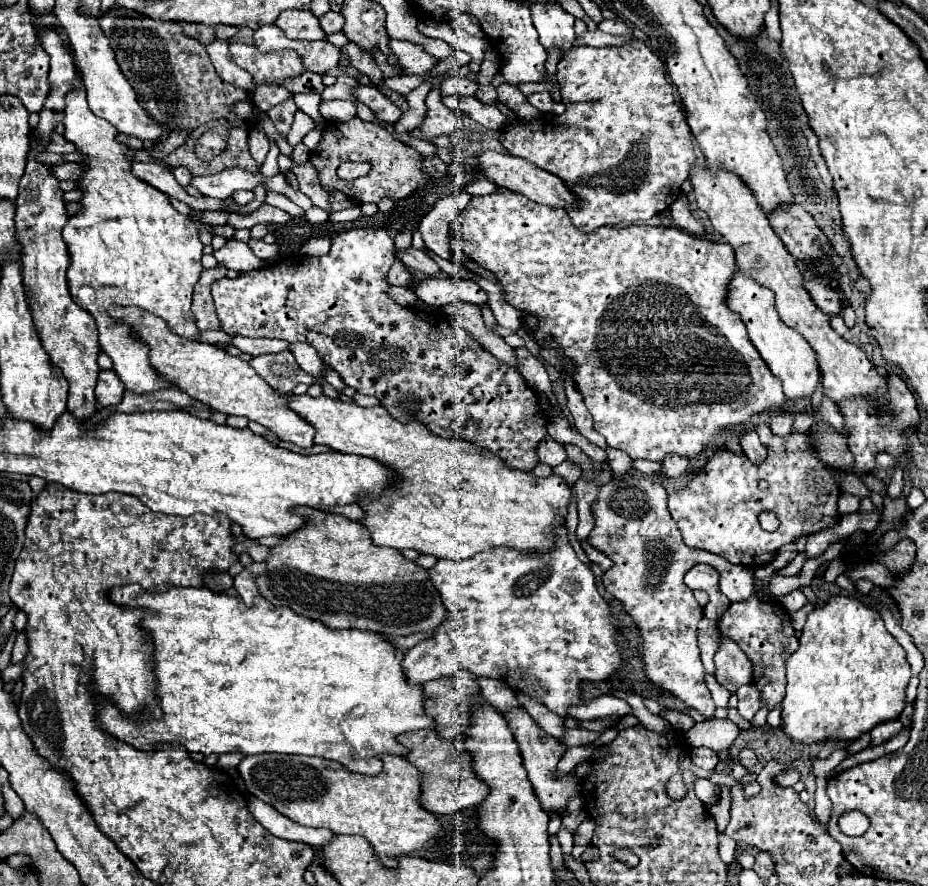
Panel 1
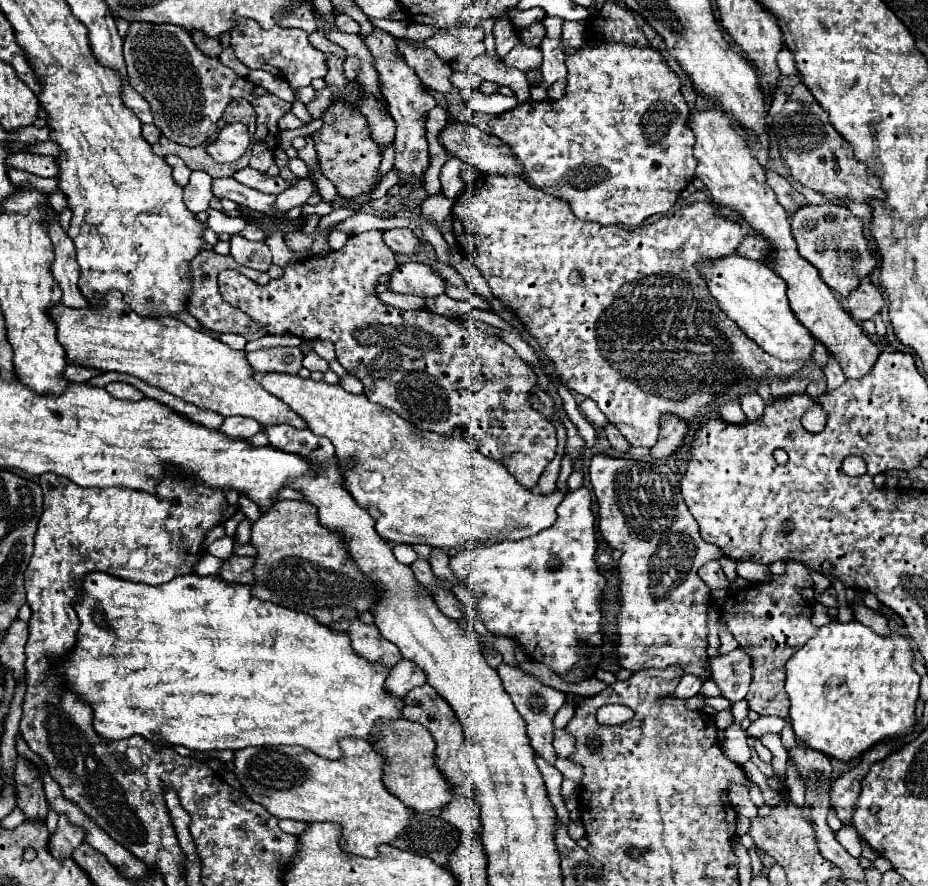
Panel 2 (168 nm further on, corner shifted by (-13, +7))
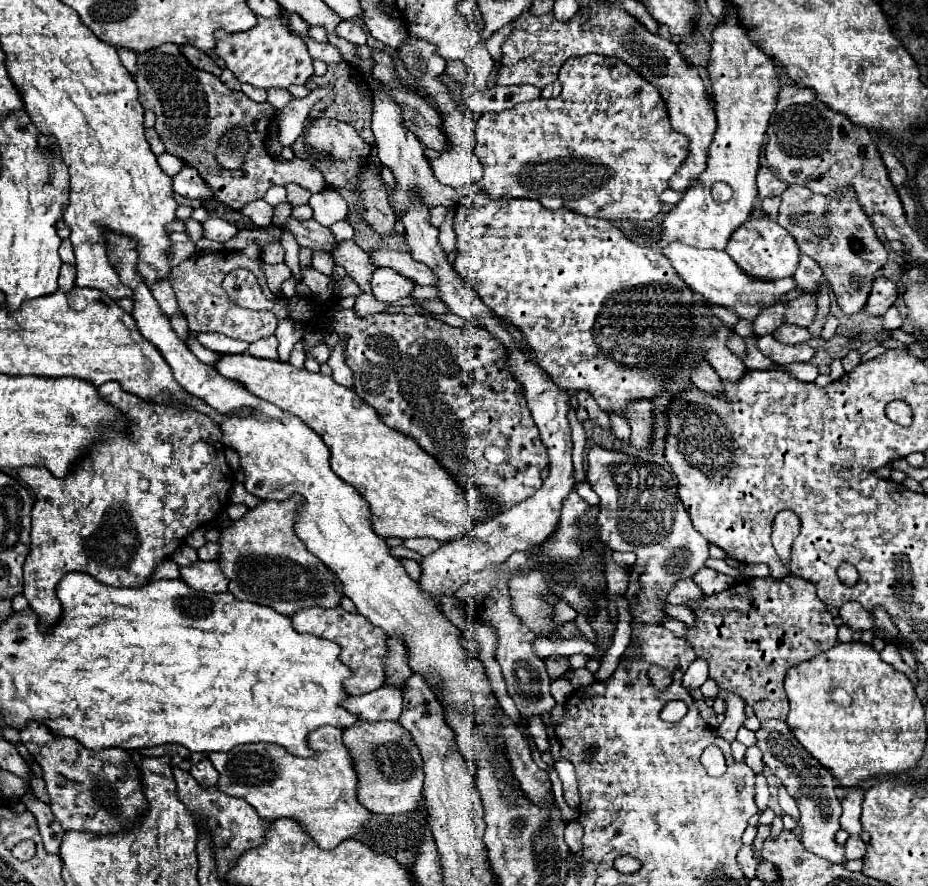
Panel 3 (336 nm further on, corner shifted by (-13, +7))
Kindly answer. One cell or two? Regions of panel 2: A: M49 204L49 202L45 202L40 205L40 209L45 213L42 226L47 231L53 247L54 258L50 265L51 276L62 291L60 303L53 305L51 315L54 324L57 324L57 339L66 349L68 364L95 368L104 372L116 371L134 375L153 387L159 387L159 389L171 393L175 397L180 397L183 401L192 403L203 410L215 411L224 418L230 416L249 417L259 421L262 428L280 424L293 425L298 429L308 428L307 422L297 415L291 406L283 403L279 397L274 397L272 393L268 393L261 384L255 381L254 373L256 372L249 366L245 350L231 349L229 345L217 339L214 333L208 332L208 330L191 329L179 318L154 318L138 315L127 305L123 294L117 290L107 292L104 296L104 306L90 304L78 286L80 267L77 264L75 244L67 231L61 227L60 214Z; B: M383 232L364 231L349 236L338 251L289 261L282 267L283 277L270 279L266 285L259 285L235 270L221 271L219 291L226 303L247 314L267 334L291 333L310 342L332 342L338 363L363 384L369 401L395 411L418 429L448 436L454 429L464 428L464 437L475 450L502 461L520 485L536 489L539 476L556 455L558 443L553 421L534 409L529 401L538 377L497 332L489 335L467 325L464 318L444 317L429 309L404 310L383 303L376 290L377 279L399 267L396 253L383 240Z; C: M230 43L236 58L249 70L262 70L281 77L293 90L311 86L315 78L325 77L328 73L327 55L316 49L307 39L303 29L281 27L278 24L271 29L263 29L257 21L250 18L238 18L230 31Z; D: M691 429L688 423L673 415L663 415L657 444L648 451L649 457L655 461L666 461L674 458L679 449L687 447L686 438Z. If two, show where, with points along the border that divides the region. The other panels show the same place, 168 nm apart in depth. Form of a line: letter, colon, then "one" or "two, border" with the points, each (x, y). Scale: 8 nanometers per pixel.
A: two, border (60, 303), (72, 307), (85, 307), (90, 304)
B: one
C: one
D: one

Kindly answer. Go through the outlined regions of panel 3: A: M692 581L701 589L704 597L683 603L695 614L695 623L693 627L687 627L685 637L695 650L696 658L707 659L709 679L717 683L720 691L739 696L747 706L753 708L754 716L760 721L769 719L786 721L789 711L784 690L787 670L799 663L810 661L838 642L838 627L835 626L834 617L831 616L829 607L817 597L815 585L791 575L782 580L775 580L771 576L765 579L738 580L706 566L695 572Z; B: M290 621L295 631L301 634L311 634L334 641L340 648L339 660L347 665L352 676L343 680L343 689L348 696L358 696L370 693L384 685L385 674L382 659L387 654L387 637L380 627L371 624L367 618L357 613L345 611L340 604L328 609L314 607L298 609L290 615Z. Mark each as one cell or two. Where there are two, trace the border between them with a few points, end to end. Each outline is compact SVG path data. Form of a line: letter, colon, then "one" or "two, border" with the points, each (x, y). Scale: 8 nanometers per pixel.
A: two, border (737, 580), (728, 588), (704, 595)
B: one

